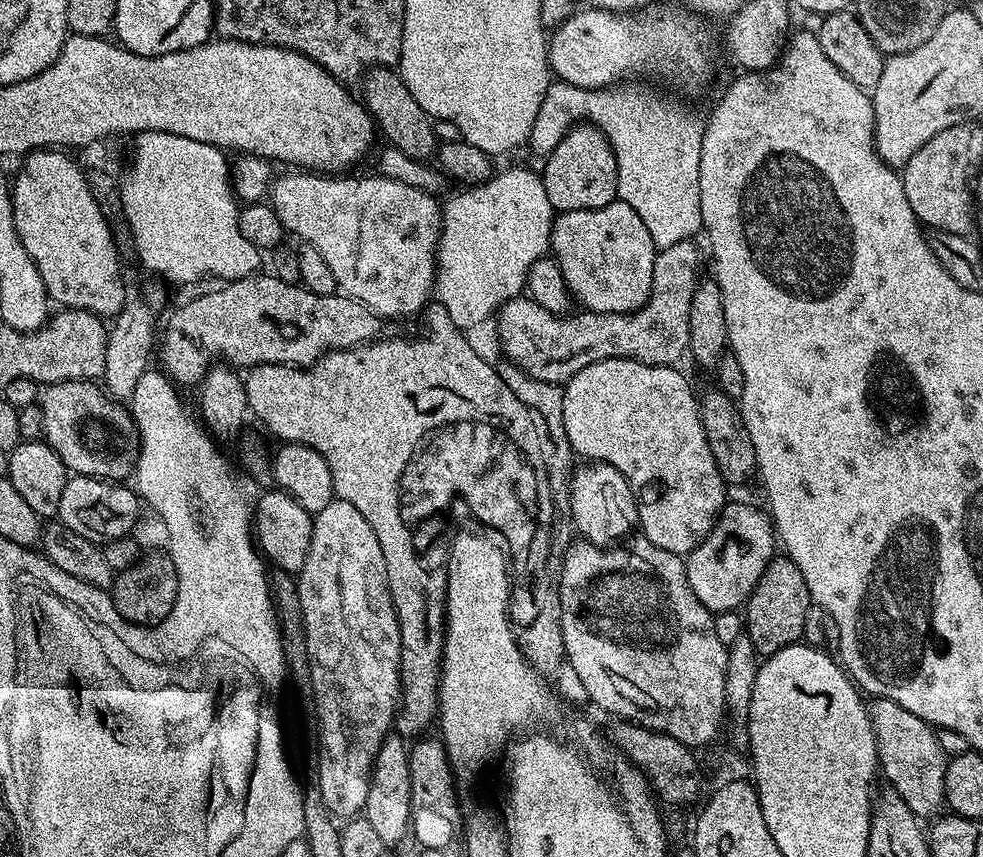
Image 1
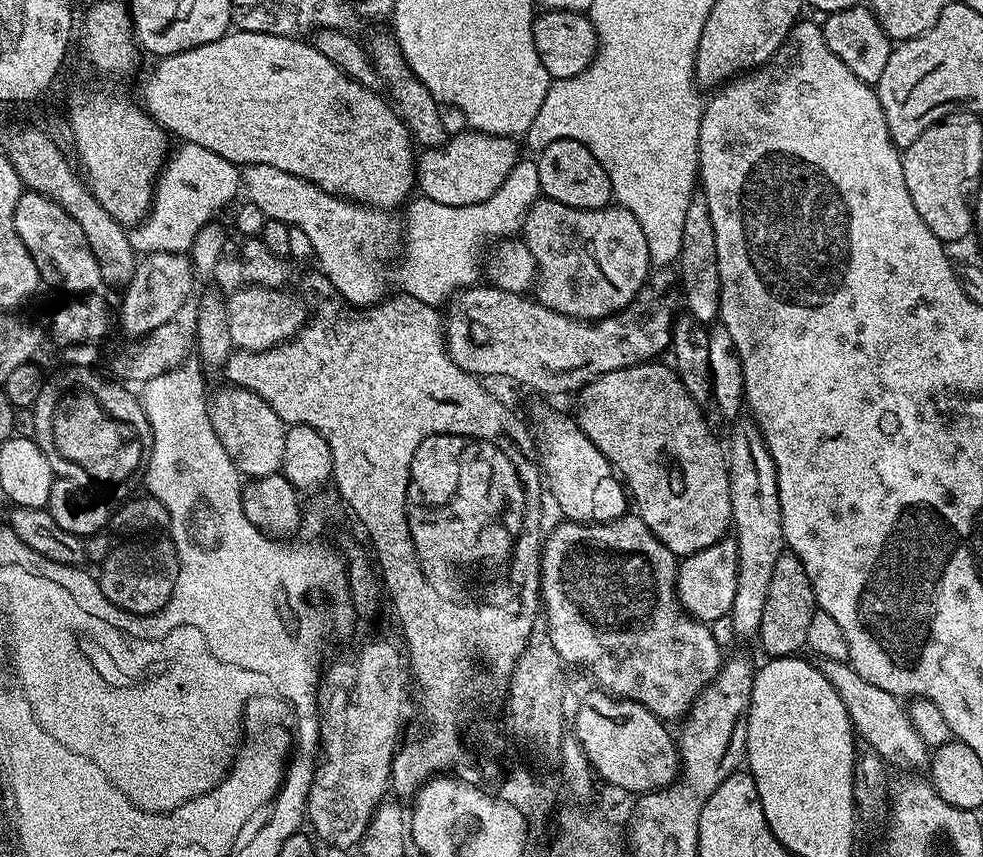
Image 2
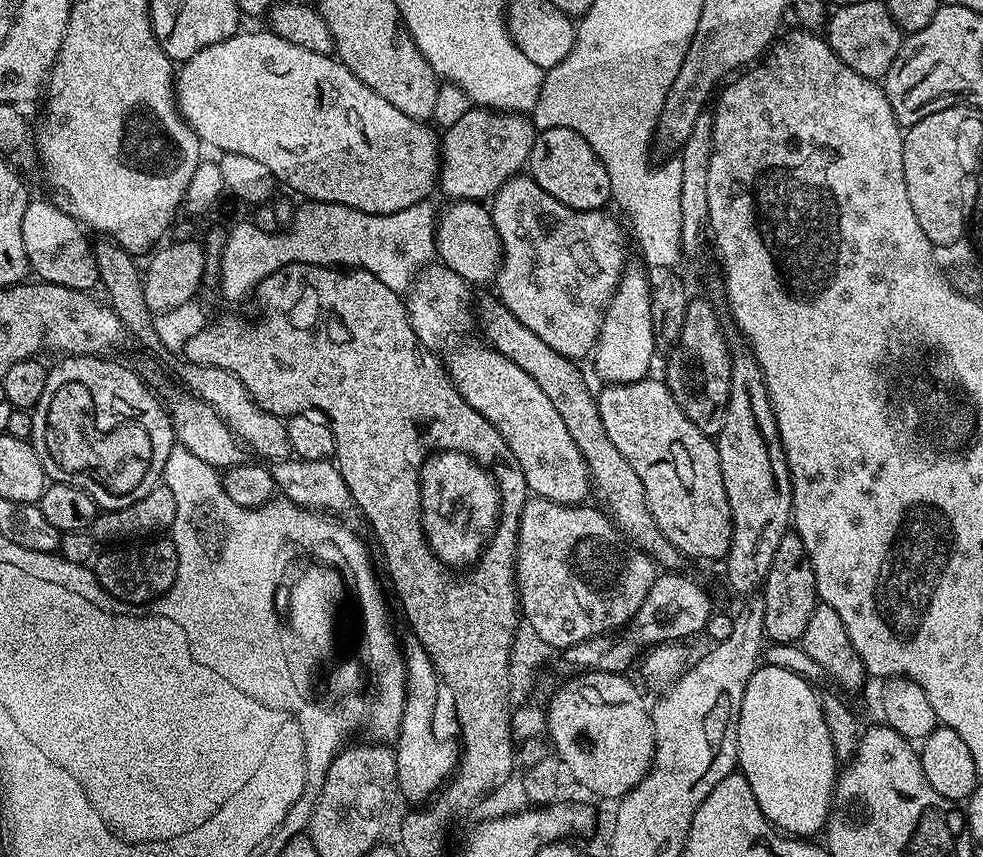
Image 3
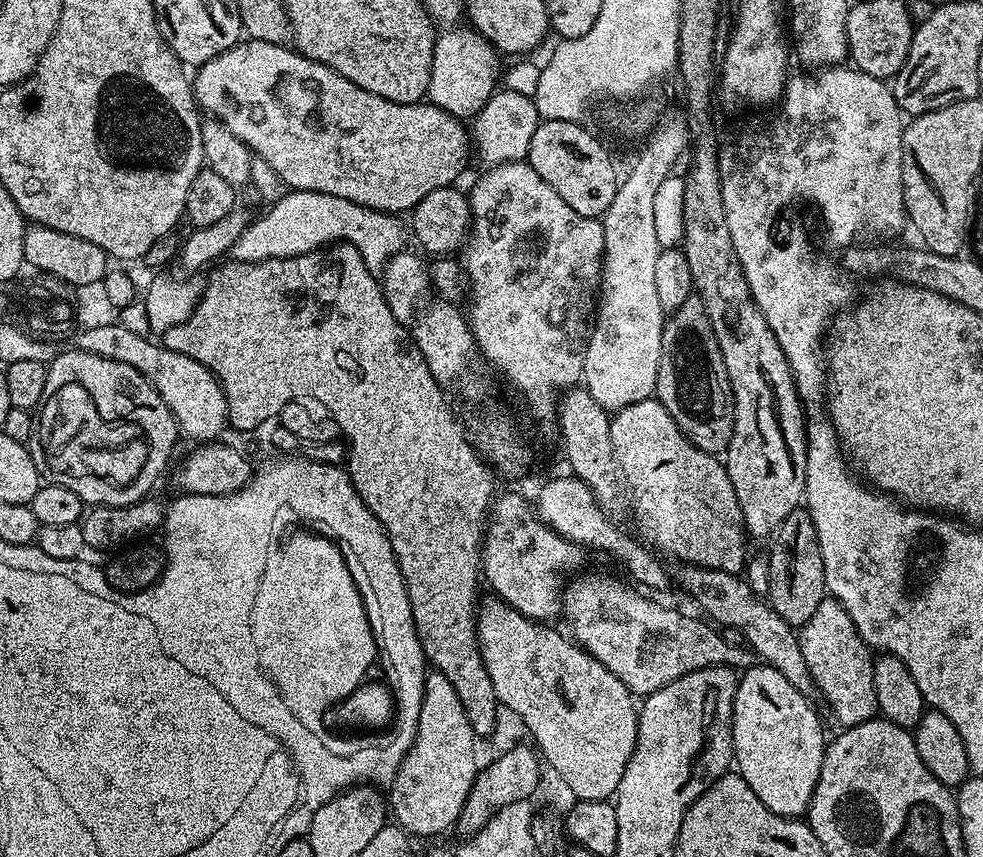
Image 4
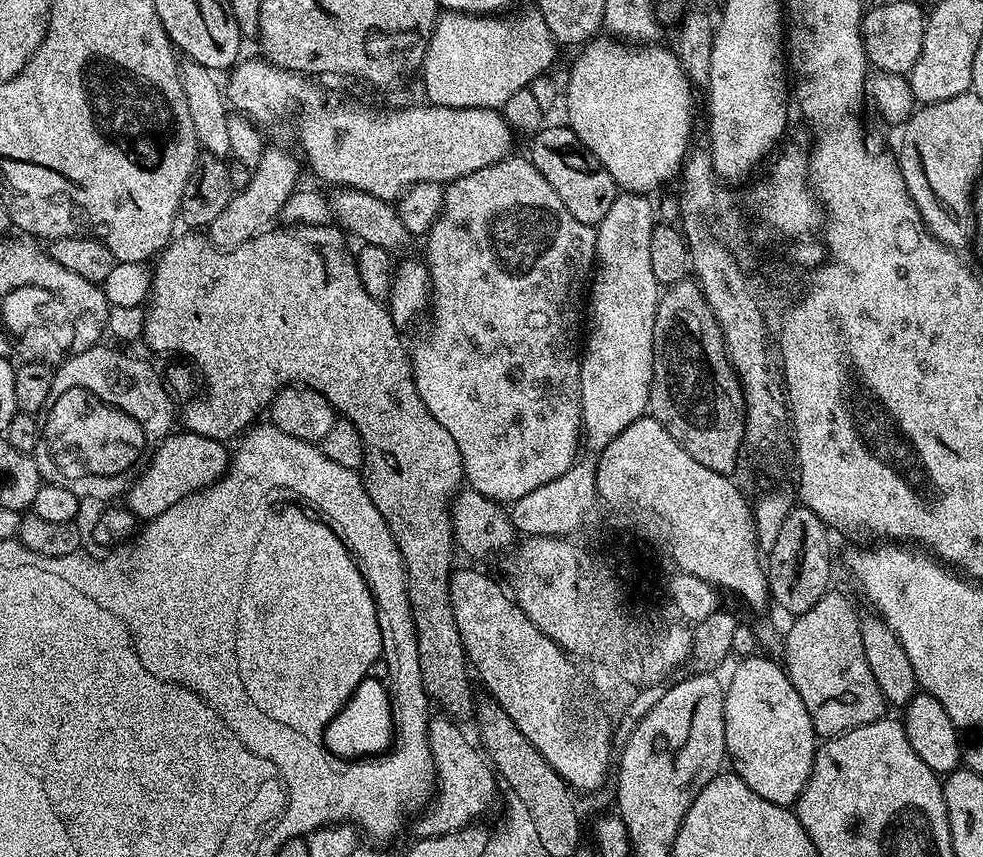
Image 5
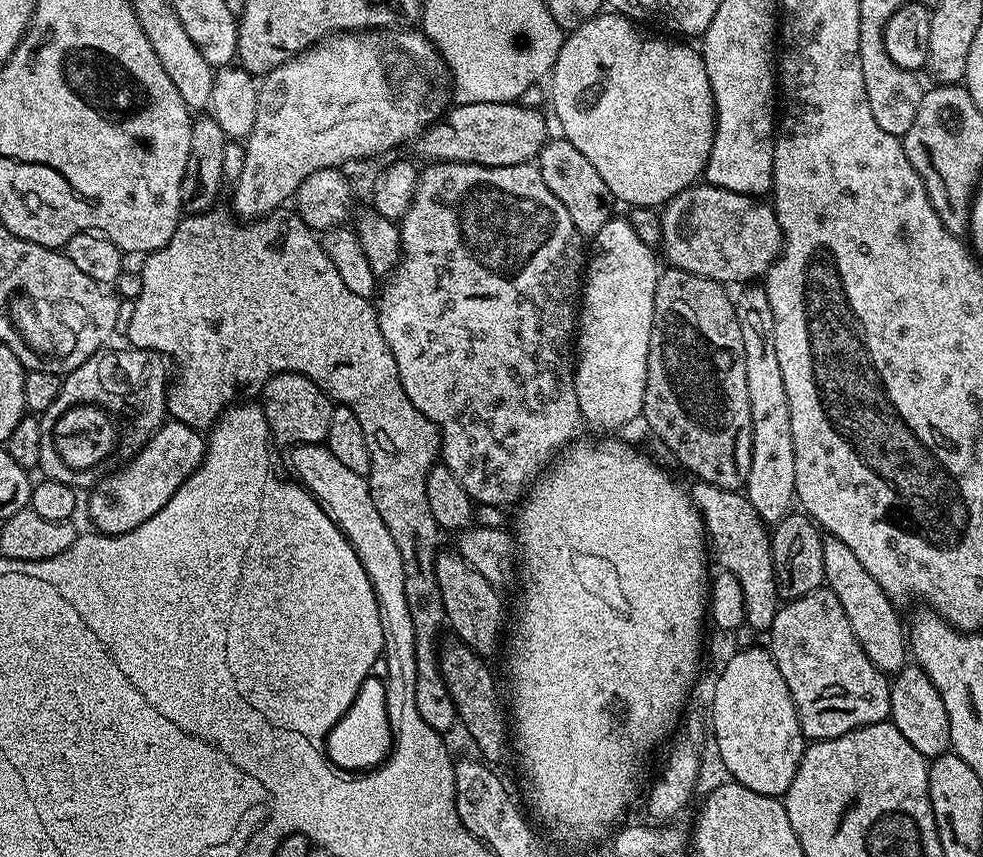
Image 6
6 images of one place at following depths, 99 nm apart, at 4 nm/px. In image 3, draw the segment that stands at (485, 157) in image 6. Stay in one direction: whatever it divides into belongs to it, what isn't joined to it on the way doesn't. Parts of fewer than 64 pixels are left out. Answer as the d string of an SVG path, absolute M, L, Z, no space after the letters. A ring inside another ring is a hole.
M271 30L264 32L237 31L236 35L226 38L222 42L214 42L214 46L206 46L198 50L189 60L179 65L174 76L176 89L176 107L179 108L184 121L191 126L194 134L200 139L201 145L217 148L217 153L242 154L246 158L254 158L254 162L262 162L266 170L281 185L293 188L300 198L322 203L340 203L342 206L353 207L354 210L365 211L367 214L390 215L395 211L405 210L415 203L422 203L429 199L430 194L437 187L440 175L440 140L428 129L429 125L422 120L415 120L402 110L397 110L386 102L379 94L374 94L370 86L358 82L356 77L345 64L332 56L323 56L314 50L306 50L303 46L294 46L294 42L286 42L286 38L275 36Z

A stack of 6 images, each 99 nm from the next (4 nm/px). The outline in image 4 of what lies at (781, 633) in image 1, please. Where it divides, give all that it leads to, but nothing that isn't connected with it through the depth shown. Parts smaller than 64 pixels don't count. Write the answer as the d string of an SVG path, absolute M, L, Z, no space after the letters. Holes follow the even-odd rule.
M801 506L786 514L780 527L776 529L771 544L772 548L768 552L770 590L766 599L786 623L802 626L826 598L822 550L818 546L818 534L807 507Z

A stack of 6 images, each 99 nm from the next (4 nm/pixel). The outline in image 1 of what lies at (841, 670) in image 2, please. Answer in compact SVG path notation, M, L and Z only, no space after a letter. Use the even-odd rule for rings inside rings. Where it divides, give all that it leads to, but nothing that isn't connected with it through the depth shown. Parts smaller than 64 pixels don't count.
M873 699L869 705L869 716L876 731L876 759L883 778L888 779L885 781L899 794L902 802L910 806L917 818L935 817L945 807L944 787L950 759L939 745L935 727L892 699Z

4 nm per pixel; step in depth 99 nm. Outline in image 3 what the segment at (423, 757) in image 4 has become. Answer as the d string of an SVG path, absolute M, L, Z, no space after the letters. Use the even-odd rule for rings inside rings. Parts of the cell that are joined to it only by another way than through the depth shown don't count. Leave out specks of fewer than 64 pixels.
M411 630L404 632L398 641L407 672L407 698L404 700L399 734L394 741L395 785L400 794L402 792L404 797L416 804L427 801L455 771L460 753L459 724L453 692L438 674L418 636Z

